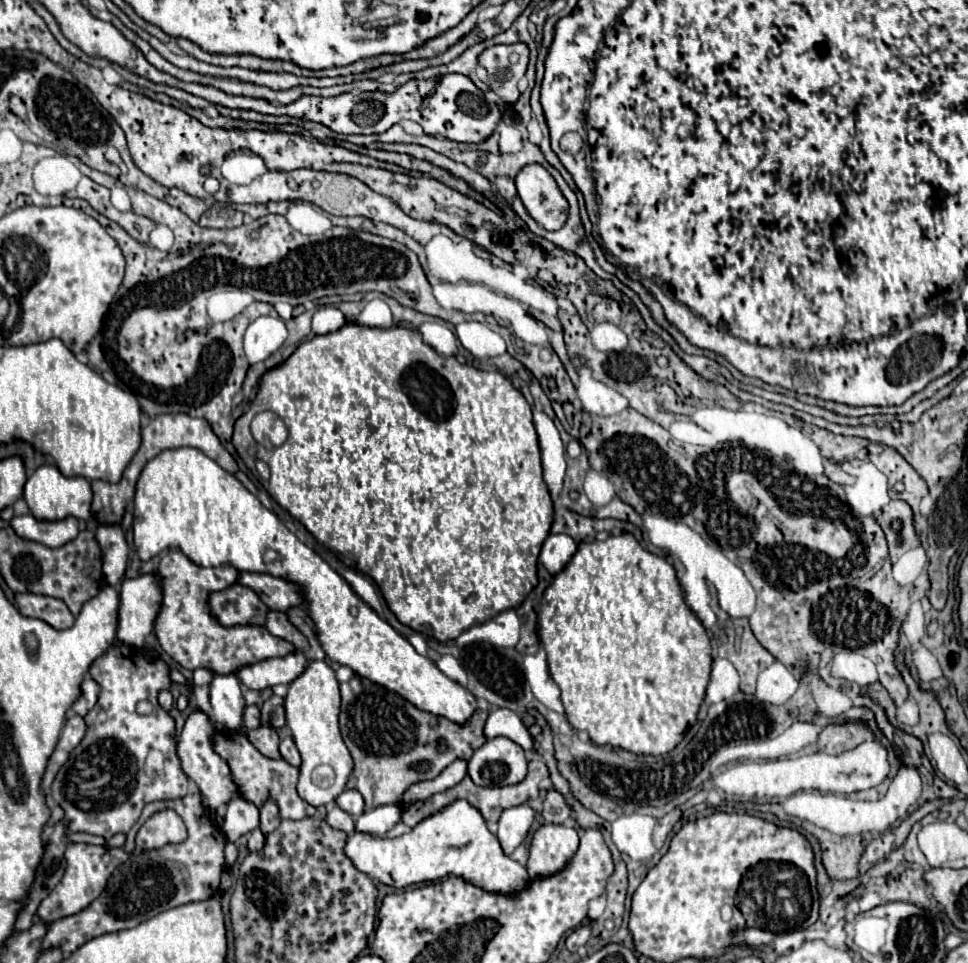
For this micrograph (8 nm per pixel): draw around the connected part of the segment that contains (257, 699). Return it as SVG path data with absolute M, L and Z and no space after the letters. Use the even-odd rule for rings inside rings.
M266 688L266 690L246 690L246 694L244 694L246 704L256 704L256 706L262 706L270 696L272 696L272 688Z

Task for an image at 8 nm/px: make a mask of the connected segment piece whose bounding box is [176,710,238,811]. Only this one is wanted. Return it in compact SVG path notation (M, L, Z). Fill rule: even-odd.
M194 710L188 720L186 726L176 742L176 750L178 750L178 758L182 762L182 770L184 774L198 786L200 794L202 794L202 804L209 811L214 811L220 804L226 804L228 800L236 798L236 786L232 786L230 774L228 774L228 766L224 764L224 760L212 750L212 734L214 728L208 720L208 716L200 710Z

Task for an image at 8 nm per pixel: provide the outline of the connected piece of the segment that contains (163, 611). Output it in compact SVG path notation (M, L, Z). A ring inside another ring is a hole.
M180 550L162 556L156 576L160 578L162 604L154 622L154 630L160 646L180 666L196 670L200 666L216 674L234 674L244 666L262 662L274 656L286 656L294 646L282 638L274 638L266 628L260 626L232 626L224 628L208 614L208 594L224 590L238 580L238 570L232 566L202 568L190 562Z

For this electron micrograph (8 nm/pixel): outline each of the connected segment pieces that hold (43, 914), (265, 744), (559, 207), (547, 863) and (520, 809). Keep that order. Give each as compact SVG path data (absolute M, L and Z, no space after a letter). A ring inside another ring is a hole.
M70 844L66 848L66 872L60 884L50 892L48 898L44 898L38 906L40 922L52 924L60 918L72 916L88 908L106 888L108 878L112 872L124 864L130 858L130 854L124 848L112 848L112 846L90 846L90 844Z
M260 726L256 730L244 730L244 734L248 736L248 740L268 758L280 758L280 752L278 752L278 744L280 744L280 738L278 734L274 732L274 728L270 726Z
M540 164L524 166L516 176L516 188L530 216L546 230L560 230L568 220L568 202L558 184Z
M544 824L540 826L530 844L530 856L526 862L526 870L530 878L538 878L540 874L554 874L560 866L568 864L568 858L576 852L578 834L574 828L562 824Z
M526 804L504 810L504 814L498 820L496 836L506 856L510 856L516 850L516 846L526 838L532 820L534 820L534 810Z

